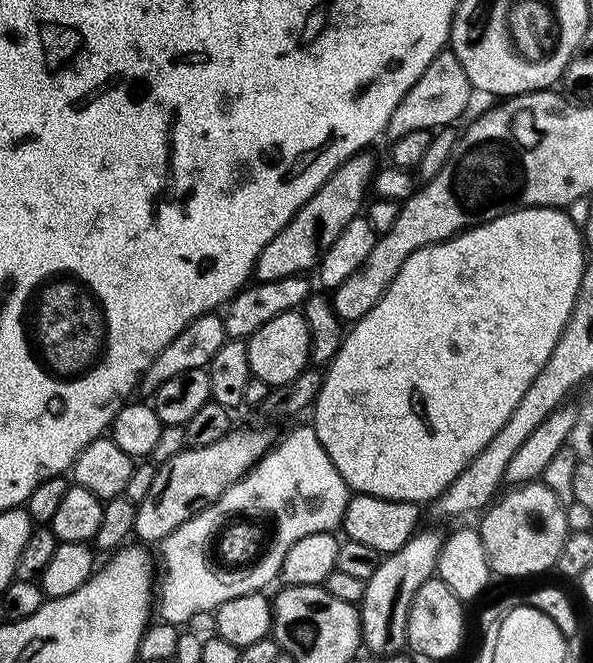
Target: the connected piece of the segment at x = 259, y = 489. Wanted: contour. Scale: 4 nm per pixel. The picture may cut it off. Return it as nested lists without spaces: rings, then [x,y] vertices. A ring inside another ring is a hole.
[[[315,427],[296,428],[277,439],[268,453],[250,471],[233,479],[232,485],[217,501],[203,509],[192,520],[178,526],[158,544],[160,560],[164,563],[164,577],[158,580],[159,619],[169,624],[184,626],[191,616],[199,612],[211,613],[230,598],[251,596],[280,575],[282,558],[286,550],[294,546],[296,538],[306,538],[319,532],[335,533],[343,525],[344,511],[350,502],[350,489],[342,474],[330,462],[326,450],[320,444]],[[228,520],[241,520],[248,528],[261,528],[268,532],[268,544],[259,548],[252,540],[244,540],[236,552],[237,568],[228,568]]]

